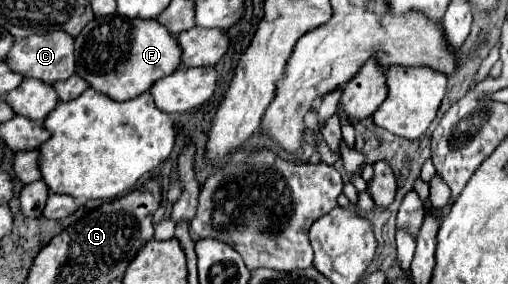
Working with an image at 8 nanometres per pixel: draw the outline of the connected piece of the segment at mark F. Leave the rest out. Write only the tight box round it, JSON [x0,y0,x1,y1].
[82,18,182,102]

